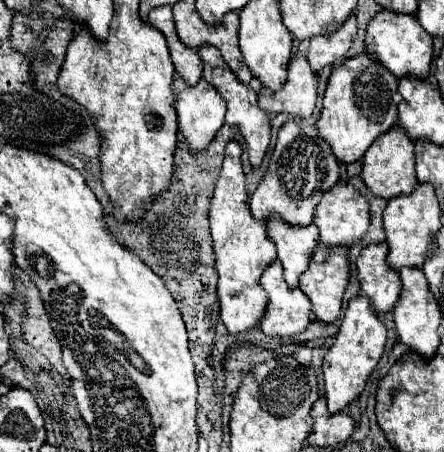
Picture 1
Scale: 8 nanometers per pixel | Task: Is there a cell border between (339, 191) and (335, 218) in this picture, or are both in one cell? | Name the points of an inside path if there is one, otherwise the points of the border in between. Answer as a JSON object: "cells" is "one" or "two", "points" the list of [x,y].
{"cells":"one","points":[[338,205]]}

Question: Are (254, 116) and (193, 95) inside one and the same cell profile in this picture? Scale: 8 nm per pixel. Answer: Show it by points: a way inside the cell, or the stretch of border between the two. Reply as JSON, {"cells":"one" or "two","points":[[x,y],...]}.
{"cells":"two","points":[[202,77],[205,77],[205,80],[207,80],[209,84],[212,84],[217,89],[217,92],[219,92],[219,94],[225,99],[226,123]]}

